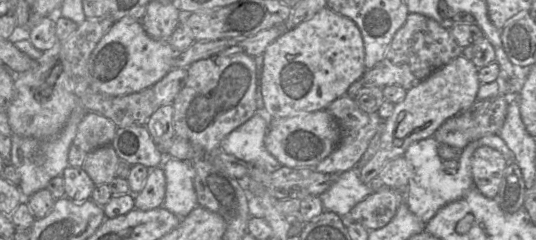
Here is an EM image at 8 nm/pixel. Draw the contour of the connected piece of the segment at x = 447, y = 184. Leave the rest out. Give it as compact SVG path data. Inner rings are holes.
M498 134L484 136L470 142L458 158L458 170L455 174L447 174L443 170L442 159L437 154L439 143L435 138L429 137L412 143L405 151L403 157L410 168L410 180L405 193L405 202L409 210L425 224L445 205L462 198L472 188L471 159L474 151L481 146L488 146L499 151L507 162L514 160L514 154Z

